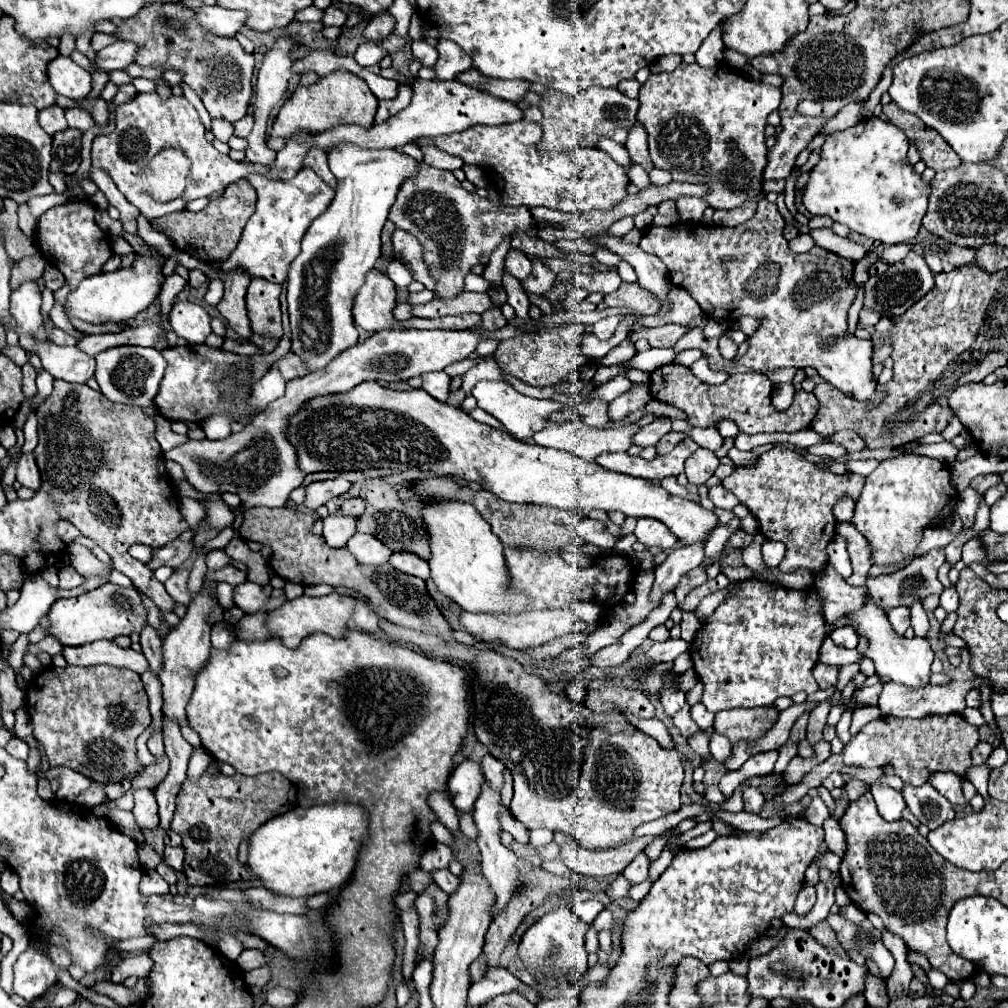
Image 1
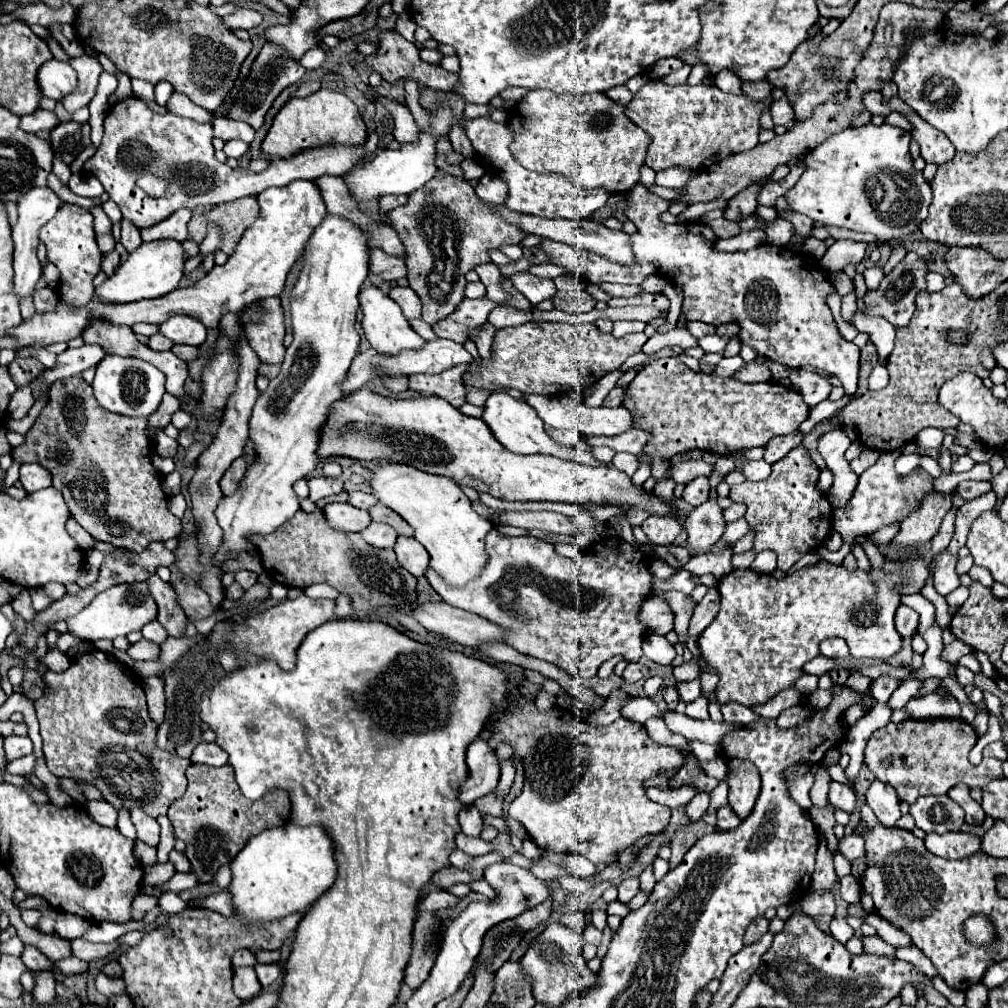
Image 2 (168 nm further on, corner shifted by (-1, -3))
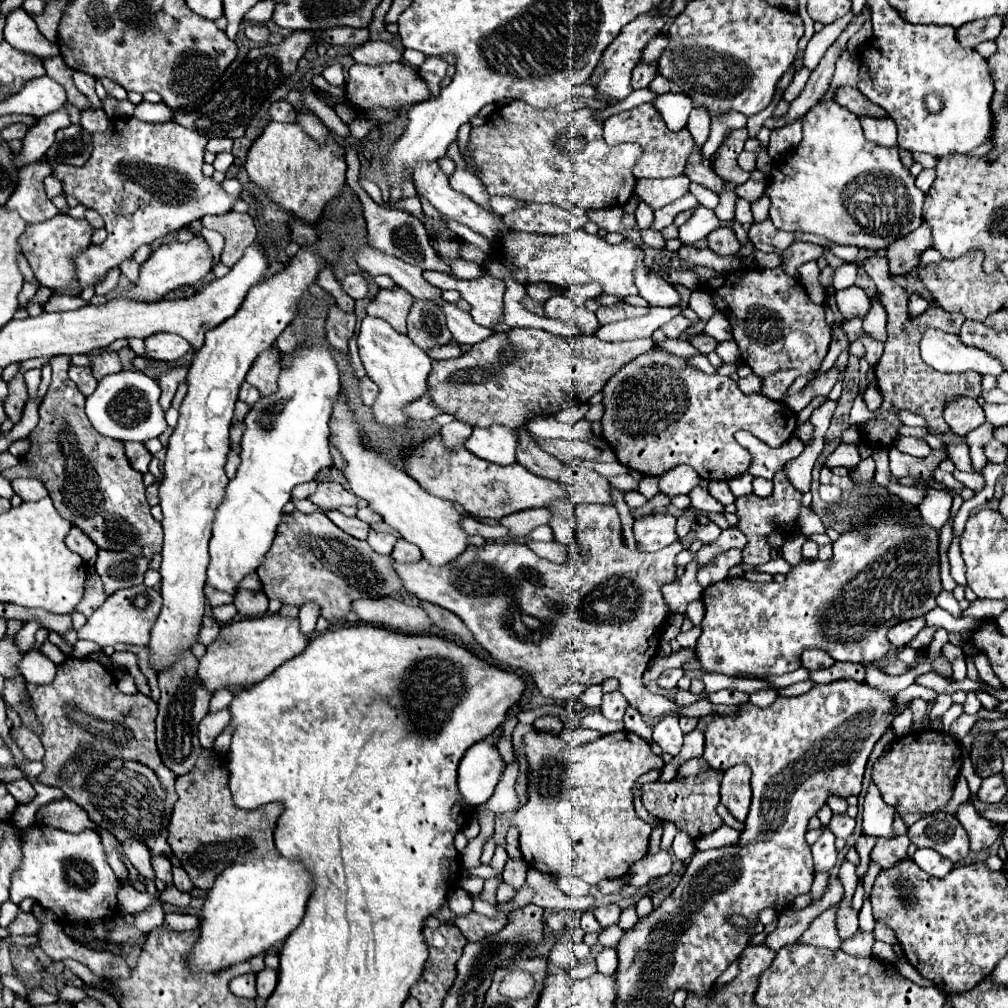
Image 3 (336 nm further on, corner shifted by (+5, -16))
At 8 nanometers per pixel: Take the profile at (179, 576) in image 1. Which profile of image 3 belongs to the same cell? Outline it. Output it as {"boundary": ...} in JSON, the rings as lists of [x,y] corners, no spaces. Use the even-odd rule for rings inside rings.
{"boundary":[[[204,616],[204,620],[202,620],[202,628],[200,628],[200,634],[198,634],[198,642],[202,642],[204,646],[208,646],[208,644],[212,644],[212,642],[216,640],[218,632],[220,632],[218,622],[216,622],[214,618]]]}

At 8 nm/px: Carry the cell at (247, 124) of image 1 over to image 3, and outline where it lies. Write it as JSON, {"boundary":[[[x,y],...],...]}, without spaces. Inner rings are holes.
{"boundary":[[[212,138],[212,140],[208,140],[206,150],[212,152],[212,154],[230,152],[230,150],[232,150],[232,140],[230,140],[230,138]]]}

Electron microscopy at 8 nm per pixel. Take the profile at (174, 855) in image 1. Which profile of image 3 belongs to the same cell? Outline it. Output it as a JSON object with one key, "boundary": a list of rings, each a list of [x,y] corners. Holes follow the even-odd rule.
{"boundary":[[[174,866],[174,868],[172,868],[172,874],[174,874],[174,886],[176,886],[180,892],[190,892],[190,890],[194,888],[194,884],[192,884],[192,880],[188,878],[188,874],[184,872],[184,868]]]}

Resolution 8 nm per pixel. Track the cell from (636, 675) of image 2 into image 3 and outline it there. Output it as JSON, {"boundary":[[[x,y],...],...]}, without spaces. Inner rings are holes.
{"boundary":[[[616,690],[610,694],[604,694],[602,698],[602,706],[600,706],[600,714],[608,720],[622,720],[624,716],[624,708],[626,708],[626,698]]]}

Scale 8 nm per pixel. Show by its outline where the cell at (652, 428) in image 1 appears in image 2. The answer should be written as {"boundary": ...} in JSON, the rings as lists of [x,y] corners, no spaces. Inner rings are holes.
{"boundary":[[[630,429],[624,435],[614,435],[614,437],[588,437],[588,445],[608,445],[614,451],[628,451],[634,455],[640,455],[644,445],[648,443],[650,433],[642,429]]]}

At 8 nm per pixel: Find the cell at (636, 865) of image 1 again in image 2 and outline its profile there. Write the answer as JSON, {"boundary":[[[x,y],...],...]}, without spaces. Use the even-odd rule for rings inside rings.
{"boundary":[[[628,877],[628,879],[624,879],[624,881],[618,885],[618,899],[624,901],[624,903],[628,903],[638,891],[640,891],[640,881],[638,881],[638,877]]]}

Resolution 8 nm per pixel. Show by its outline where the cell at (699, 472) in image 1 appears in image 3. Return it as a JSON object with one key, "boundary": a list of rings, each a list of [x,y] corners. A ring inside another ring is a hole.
{"boundary":[[[686,508],[684,510],[684,514],[678,518],[678,522],[676,522],[676,534],[678,534],[678,540],[682,542],[690,532],[692,532],[692,528],[696,526],[696,514],[694,514],[694,508]]]}

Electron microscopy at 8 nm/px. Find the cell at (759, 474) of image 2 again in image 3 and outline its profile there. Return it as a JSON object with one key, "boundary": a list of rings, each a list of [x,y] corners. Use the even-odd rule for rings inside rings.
{"boundary":[[[754,478],[754,494],[760,498],[766,498],[772,494],[772,482],[764,478]]]}

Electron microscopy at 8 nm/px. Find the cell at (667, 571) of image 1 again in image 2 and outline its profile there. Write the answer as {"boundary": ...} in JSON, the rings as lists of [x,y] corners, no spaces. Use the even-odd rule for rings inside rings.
{"boundary":[[[716,495],[694,507],[684,523],[684,529],[688,533],[688,545],[690,549],[700,549],[708,553],[722,537],[724,533],[724,519],[722,509],[716,503]]]}

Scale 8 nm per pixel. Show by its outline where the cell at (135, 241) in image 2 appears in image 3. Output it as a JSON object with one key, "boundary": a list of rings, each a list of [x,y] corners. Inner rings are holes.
{"boundary":[[[130,258],[130,260],[124,260],[122,264],[120,264],[120,270],[122,270],[122,274],[130,280],[130,282],[136,282],[138,280],[138,264]]]}

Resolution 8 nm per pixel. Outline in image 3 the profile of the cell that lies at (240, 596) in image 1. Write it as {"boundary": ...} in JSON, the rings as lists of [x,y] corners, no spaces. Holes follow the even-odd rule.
{"boundary":[[[204,586],[204,594],[206,594],[206,598],[208,598],[208,602],[210,602],[210,606],[214,608],[214,606],[222,606],[222,604],[230,604],[232,602],[232,596],[228,596],[226,592],[220,592],[220,590],[216,590],[216,588],[212,588],[212,586]]]}

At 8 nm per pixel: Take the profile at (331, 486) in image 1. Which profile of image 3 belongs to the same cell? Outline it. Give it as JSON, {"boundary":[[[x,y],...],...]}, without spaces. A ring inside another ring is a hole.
{"boundary":[[[318,482],[318,490],[310,496],[310,500],[324,510],[336,510],[340,506],[356,506],[358,502],[358,498],[338,482]]]}

